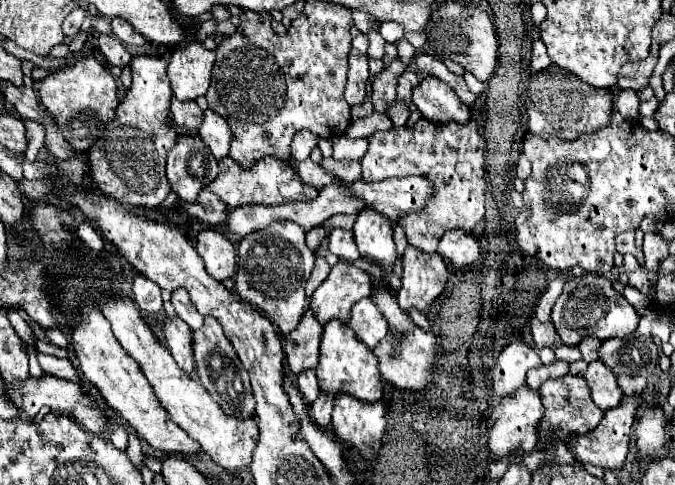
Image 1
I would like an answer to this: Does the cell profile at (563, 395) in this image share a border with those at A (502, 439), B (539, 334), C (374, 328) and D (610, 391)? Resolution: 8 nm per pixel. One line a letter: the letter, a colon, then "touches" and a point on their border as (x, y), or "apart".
A: touches (542, 415)
B: apart
C: apart
D: touches (591, 394)

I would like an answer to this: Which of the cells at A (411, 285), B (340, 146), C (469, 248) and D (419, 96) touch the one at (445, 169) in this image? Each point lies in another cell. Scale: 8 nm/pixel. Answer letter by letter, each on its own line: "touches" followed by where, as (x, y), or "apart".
A: touches (421, 248)
B: touches (366, 149)
C: touches (450, 229)
D: touches (446, 122)

